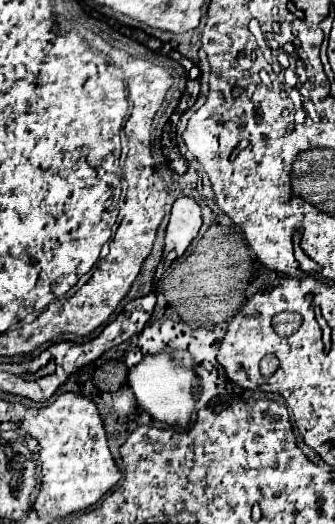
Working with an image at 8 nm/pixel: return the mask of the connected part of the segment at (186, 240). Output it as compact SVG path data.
M186 196L178 198L172 206L170 222L166 228L164 256L168 256L170 252L176 256L184 256L186 248L196 238L200 226L202 226L202 216L200 216L200 206L196 204L196 200Z

